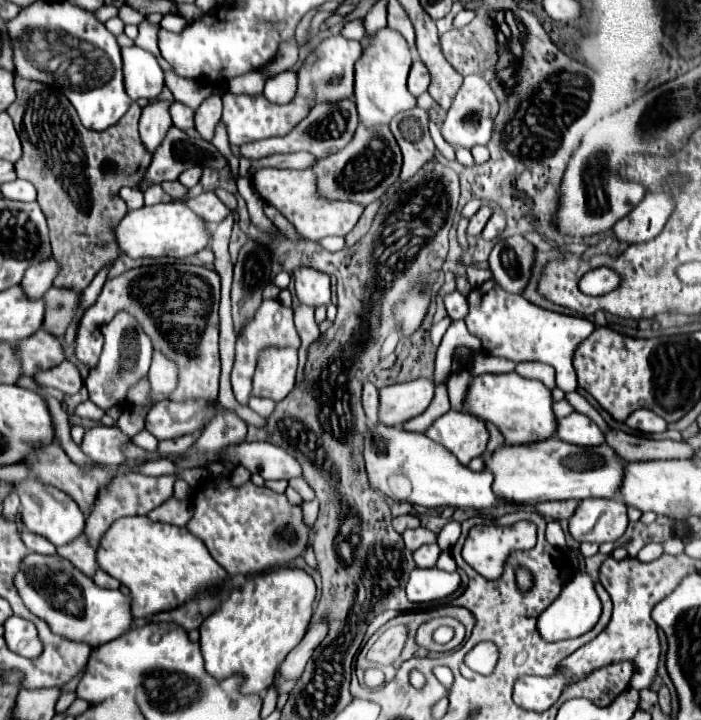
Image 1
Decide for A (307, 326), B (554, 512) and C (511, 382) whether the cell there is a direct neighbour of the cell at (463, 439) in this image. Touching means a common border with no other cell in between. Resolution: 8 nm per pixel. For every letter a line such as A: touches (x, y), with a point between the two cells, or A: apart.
A: apart
B: apart
C: touches (475, 415)

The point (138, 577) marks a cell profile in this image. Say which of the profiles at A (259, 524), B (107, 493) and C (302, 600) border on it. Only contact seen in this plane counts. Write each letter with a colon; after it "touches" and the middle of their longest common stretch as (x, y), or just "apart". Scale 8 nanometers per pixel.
A: touches (209, 551)
B: touches (114, 522)
C: touches (229, 593)

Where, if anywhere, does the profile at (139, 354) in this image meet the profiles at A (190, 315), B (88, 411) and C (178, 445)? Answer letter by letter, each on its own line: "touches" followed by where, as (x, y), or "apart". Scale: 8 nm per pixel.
A: touches (110, 321)
B: touches (96, 405)
C: apart

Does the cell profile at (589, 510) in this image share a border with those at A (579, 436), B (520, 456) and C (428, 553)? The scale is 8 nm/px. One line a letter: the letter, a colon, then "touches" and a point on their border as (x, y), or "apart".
A: apart
B: touches (599, 497)
C: apart

